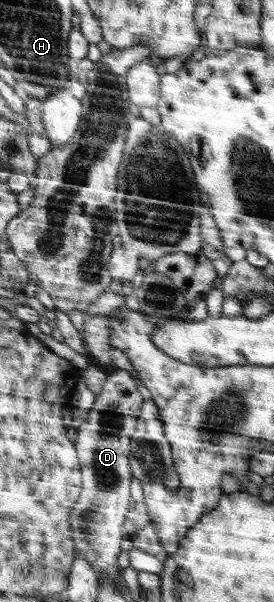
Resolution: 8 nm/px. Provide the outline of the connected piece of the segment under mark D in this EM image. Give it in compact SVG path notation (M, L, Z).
M119 369L107 376L86 420L76 422L80 425L76 431L76 447L80 447L82 493L70 515L75 551L88 560L95 573L115 575L117 580L122 578L116 567L116 557L120 553L122 523L126 521L133 476L130 464L131 439L144 401L130 372Z

